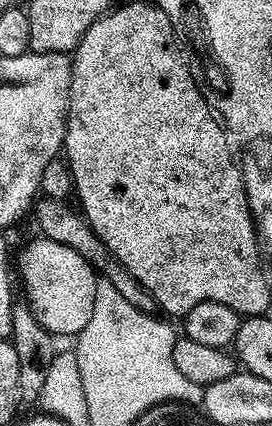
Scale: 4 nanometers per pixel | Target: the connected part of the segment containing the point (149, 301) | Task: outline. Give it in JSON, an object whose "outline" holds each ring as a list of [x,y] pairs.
{"outline":[[[40,199],[35,202],[34,214],[36,213],[36,221],[40,229],[39,234],[48,240],[57,241],[62,245],[75,249],[79,253],[82,262],[91,265],[94,270],[99,273],[101,278],[111,282],[115,286],[115,290],[119,291],[120,297],[126,298],[127,302],[131,302],[133,306],[141,311],[153,312],[156,304],[149,293],[139,285],[139,282],[132,277],[132,273],[120,265],[117,258],[110,253],[107,246],[100,241],[98,234],[91,229],[89,223],[79,212],[72,212],[63,203],[52,202],[47,199]]]}

